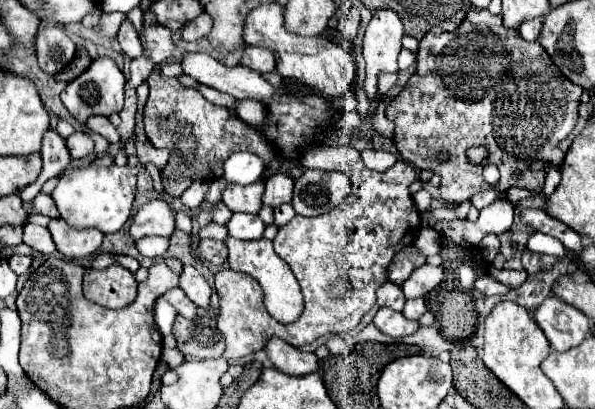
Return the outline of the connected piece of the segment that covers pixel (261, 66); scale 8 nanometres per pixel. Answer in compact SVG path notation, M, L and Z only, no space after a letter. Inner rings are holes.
M245 47L243 57L241 57L241 65L249 67L257 73L269 73L275 69L275 57L269 49L263 47Z

